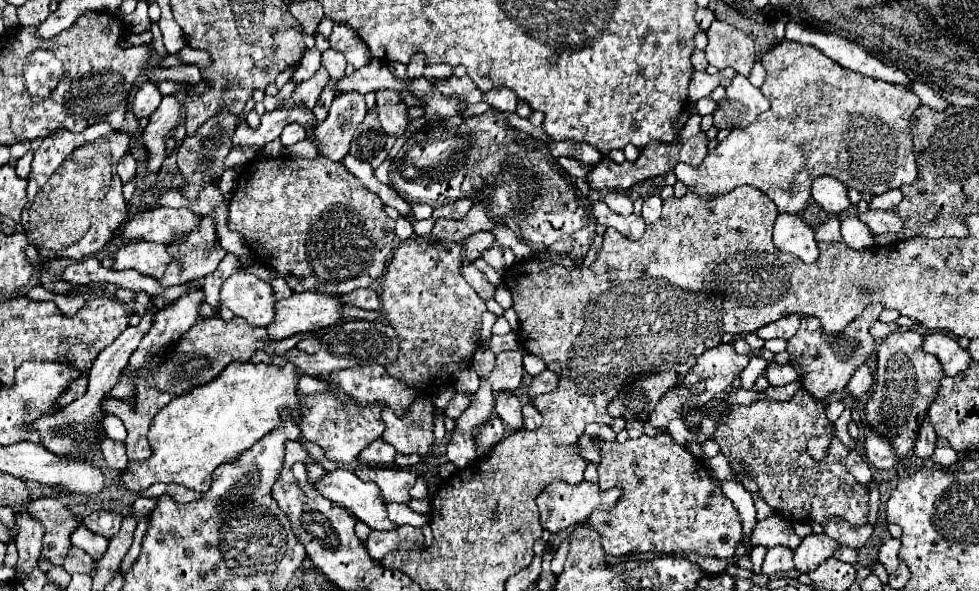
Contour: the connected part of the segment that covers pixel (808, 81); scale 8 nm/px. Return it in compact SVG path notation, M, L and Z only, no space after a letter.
M788 40L774 44L760 62L766 70L766 80L760 90L770 100L770 110L764 112L752 126L732 130L726 140L706 154L700 166L688 166L682 162L676 166L674 174L690 192L698 194L702 200L712 200L728 194L732 188L748 184L774 200L778 212L796 214L810 202L810 188L816 176L832 176L844 182L848 188L856 188L864 196L882 194L892 188L912 184L918 178L918 166L912 150L910 116L920 104L918 96L906 86L886 84L882 80L846 70L824 56L818 48Z

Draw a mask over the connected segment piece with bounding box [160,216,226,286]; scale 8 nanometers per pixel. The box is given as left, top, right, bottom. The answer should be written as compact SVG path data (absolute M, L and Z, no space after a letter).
M202 216L200 224L190 232L186 234L184 238L180 240L172 240L166 248L168 248L168 254L172 256L164 276L160 278L160 284L162 286L174 286L174 284L186 284L188 280L200 280L204 278L206 274L214 272L214 268L218 266L218 262L226 256L226 252L216 244L218 242L218 234L216 234L216 222L214 218L210 216Z

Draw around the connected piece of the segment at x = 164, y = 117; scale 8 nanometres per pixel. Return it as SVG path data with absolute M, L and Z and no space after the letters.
M172 94L164 96L162 104L150 116L150 124L142 130L142 142L146 148L146 170L158 172L162 168L162 162L168 156L164 140L180 124L180 116L182 116L182 106L178 98Z

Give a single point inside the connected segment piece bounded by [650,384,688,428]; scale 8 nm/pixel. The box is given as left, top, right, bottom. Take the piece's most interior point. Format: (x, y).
(669, 407)

